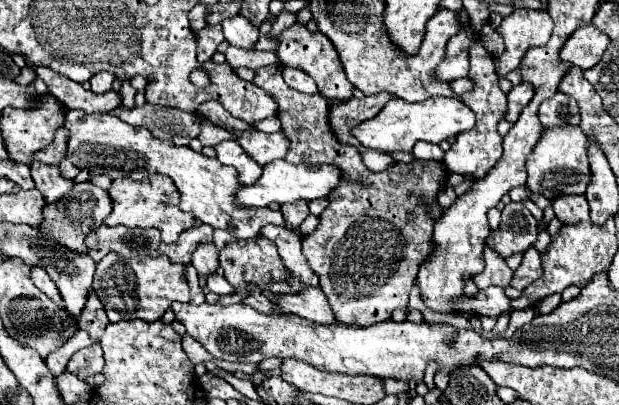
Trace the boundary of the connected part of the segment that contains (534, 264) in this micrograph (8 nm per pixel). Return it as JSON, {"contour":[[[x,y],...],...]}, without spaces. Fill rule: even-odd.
{"contour":[[[528,248],[528,252],[524,252],[522,264],[520,264],[518,270],[514,272],[512,286],[518,288],[518,290],[524,290],[528,284],[532,284],[534,280],[538,280],[540,272],[542,272],[542,266],[540,266],[540,254],[536,252],[536,248]]]}

